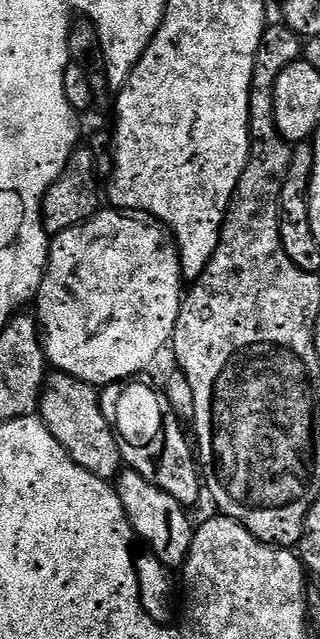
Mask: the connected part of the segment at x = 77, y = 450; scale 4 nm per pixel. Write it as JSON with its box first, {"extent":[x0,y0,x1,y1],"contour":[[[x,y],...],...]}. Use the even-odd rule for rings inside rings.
{"extent":[39,371,122,481],"contour":[[[64,371],[49,374],[46,386],[40,392],[39,418],[44,420],[50,432],[66,449],[68,456],[82,469],[98,477],[112,481],[122,470],[120,450],[116,444],[116,434],[106,421],[100,408],[101,392],[91,383],[83,383]]]}

